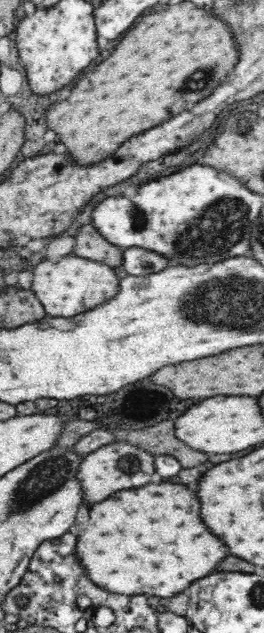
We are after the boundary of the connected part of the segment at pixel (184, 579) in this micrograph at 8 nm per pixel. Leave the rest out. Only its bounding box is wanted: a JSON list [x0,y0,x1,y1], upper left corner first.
[75,483,225,597]

